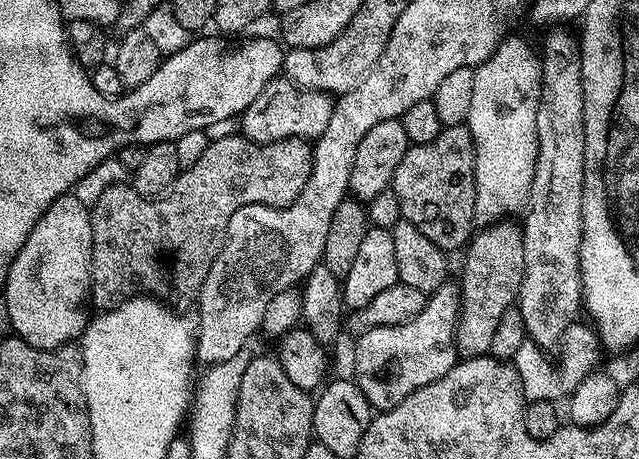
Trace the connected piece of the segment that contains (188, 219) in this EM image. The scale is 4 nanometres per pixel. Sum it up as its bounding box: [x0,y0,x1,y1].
[90,134,314,310]

